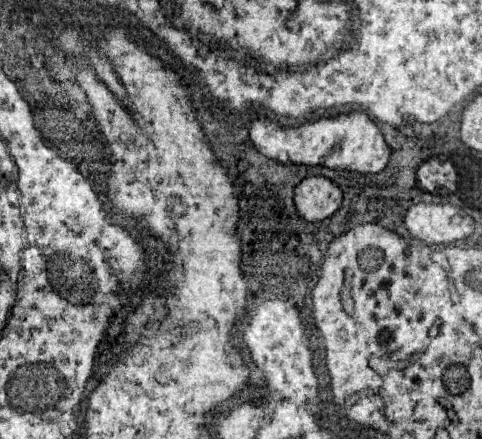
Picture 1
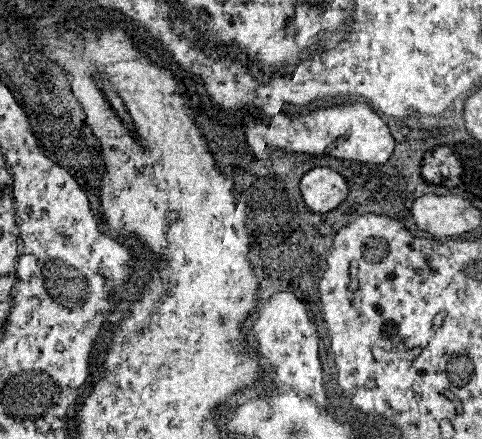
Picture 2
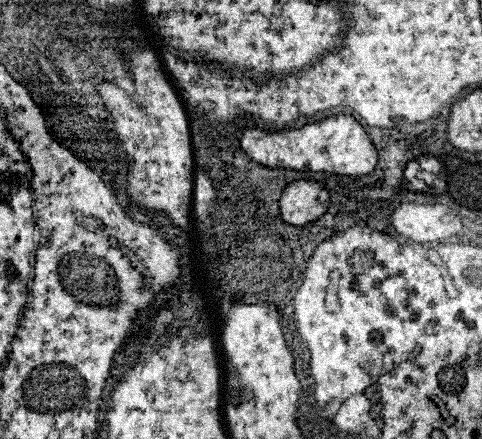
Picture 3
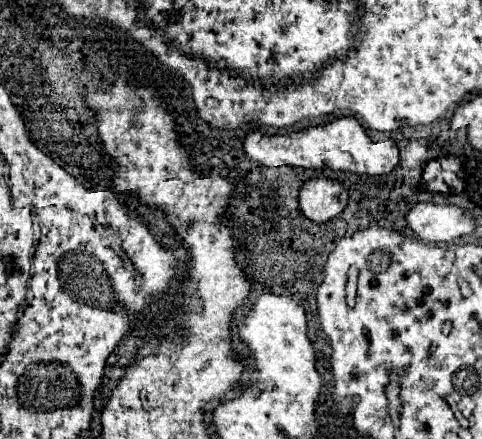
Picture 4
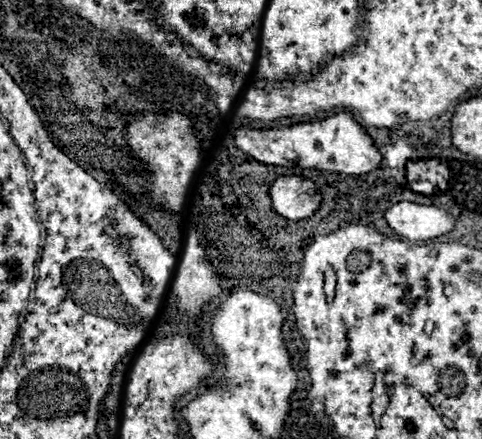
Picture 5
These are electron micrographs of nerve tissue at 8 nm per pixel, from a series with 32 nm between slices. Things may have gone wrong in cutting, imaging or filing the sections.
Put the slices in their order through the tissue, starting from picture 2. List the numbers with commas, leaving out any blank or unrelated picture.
2, 1, 3, 4, 5

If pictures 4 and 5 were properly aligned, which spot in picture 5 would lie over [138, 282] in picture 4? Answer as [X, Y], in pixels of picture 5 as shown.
[144, 289]

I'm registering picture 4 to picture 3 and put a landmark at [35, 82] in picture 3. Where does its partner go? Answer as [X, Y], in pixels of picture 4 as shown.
[17, 83]

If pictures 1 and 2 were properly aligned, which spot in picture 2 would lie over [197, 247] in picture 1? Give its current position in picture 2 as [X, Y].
[193, 255]

